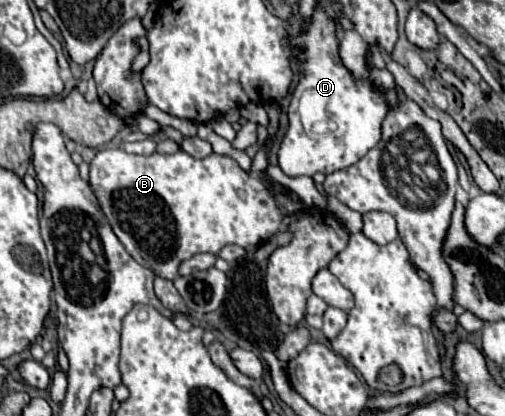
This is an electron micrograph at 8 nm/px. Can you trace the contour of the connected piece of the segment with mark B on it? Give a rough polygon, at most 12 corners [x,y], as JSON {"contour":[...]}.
{"contour":[[100,150],[90,186],[138,264],[280,232],[228,156]]}

